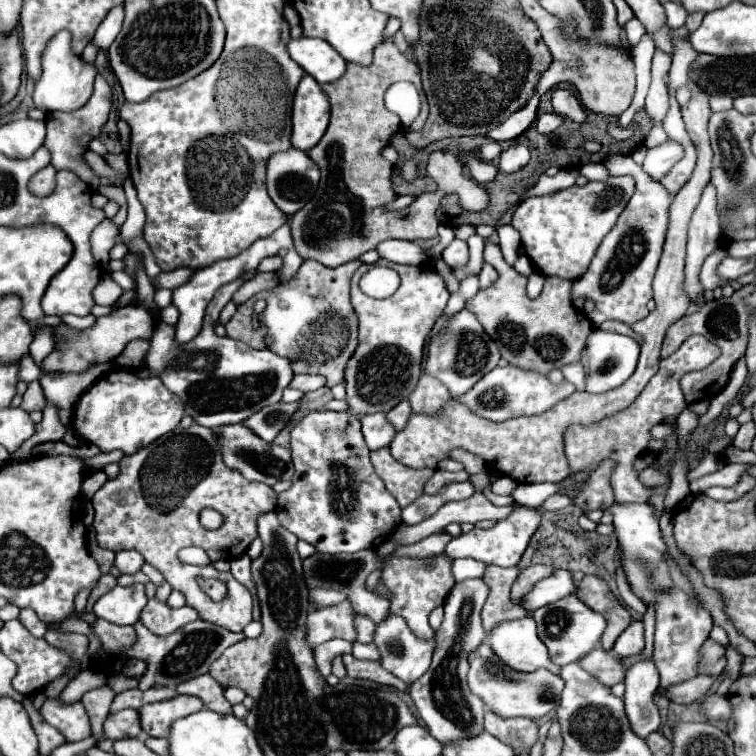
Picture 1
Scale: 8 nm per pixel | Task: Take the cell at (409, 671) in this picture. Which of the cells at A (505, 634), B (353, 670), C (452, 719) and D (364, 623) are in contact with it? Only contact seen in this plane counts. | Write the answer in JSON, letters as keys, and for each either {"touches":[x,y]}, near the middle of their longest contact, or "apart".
{"A":"apart","B":{"touches":[393,674]},"C":{"touches":[430,663]},"D":{"touches":[374,633]}}

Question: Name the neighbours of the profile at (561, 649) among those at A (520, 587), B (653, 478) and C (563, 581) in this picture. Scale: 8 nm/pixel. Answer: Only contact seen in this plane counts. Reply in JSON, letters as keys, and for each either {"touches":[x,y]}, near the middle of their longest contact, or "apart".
{"A":"apart","B":"apart","C":{"touches":[552,602]}}

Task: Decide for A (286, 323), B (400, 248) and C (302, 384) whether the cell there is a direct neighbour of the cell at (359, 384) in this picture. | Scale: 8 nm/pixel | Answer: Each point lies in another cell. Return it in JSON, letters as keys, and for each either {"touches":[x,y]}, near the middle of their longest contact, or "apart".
{"A":{"touches":[357,322]},"B":{"touches":[410,265]},"C":"apart"}

